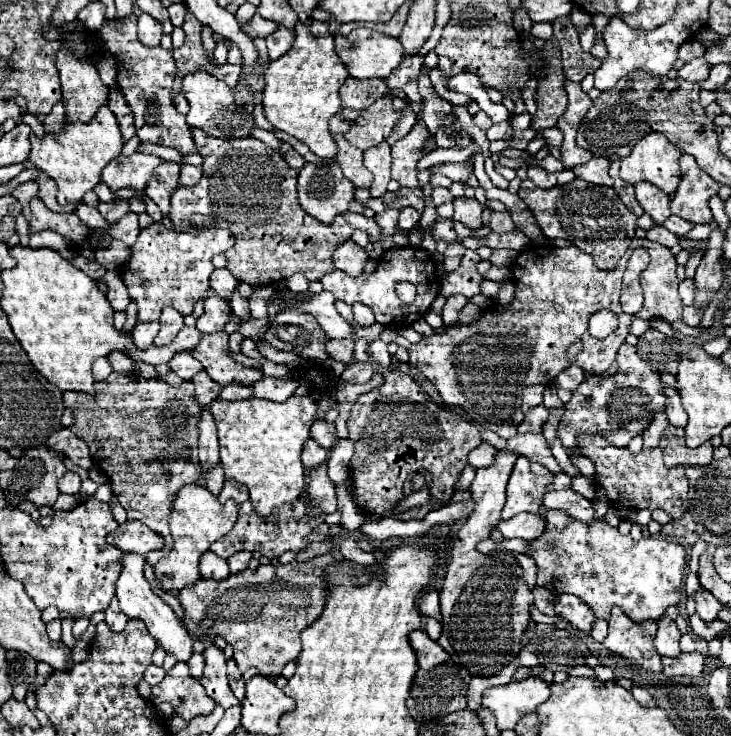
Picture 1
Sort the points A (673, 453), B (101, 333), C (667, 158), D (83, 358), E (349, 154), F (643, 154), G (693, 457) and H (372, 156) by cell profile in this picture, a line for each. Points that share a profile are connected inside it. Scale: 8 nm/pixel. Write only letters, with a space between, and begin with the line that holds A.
A G
B D
C F
E
H

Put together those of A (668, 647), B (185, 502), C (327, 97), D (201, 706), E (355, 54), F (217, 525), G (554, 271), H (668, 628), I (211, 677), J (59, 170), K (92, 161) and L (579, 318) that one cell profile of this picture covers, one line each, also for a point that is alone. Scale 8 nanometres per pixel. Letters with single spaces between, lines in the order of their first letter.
A H
B F
C
D
E
G L
I
J K

